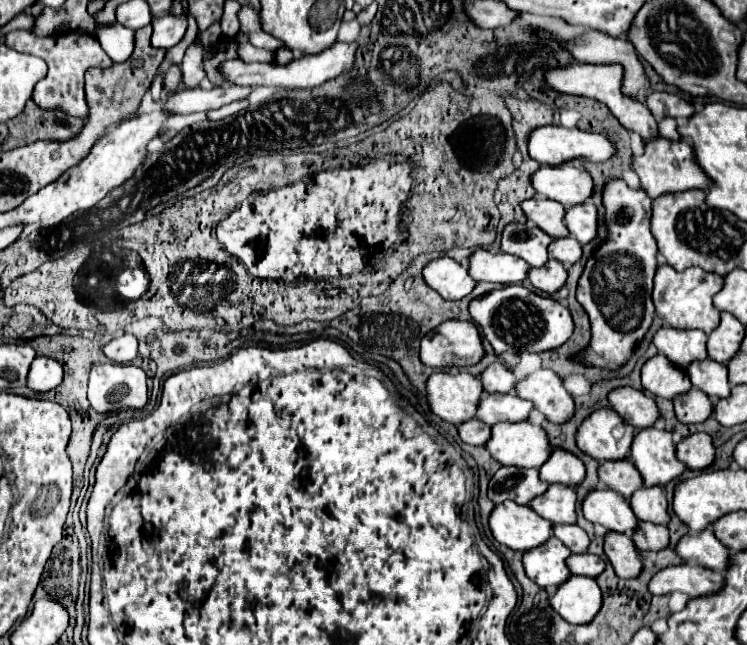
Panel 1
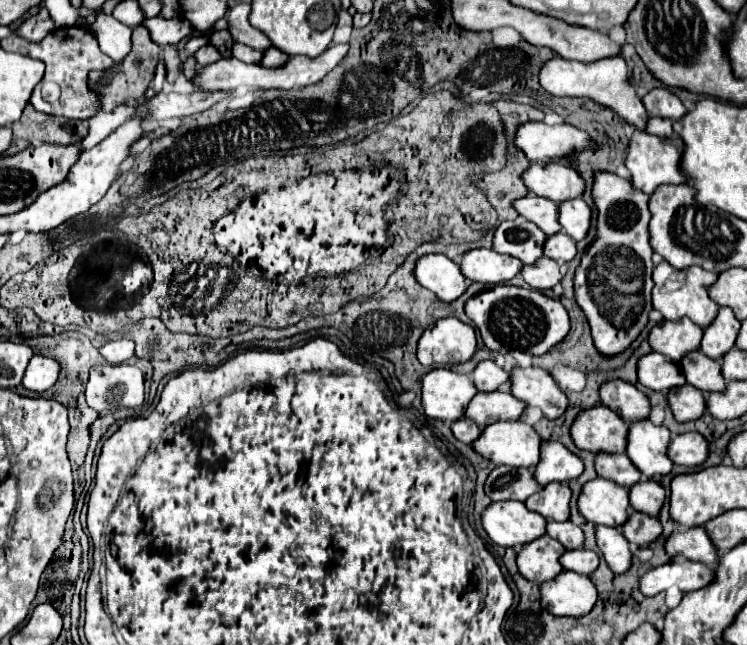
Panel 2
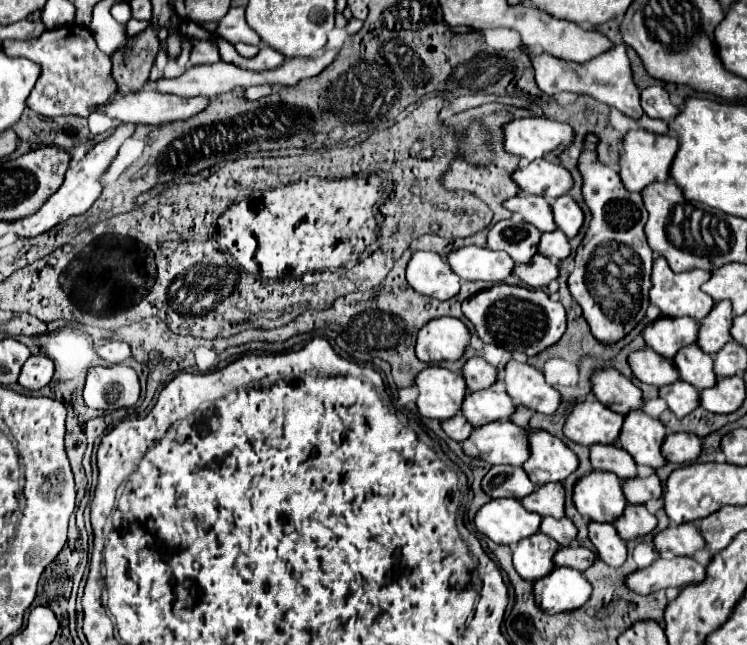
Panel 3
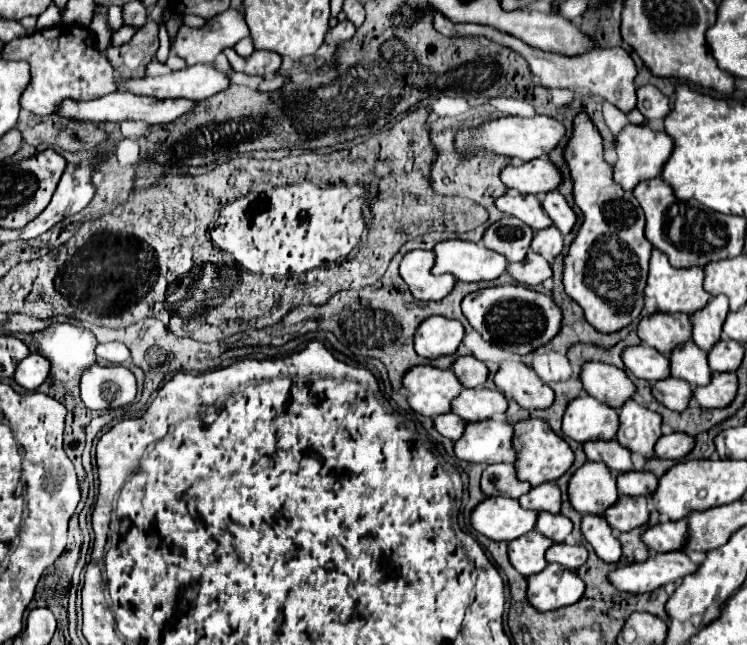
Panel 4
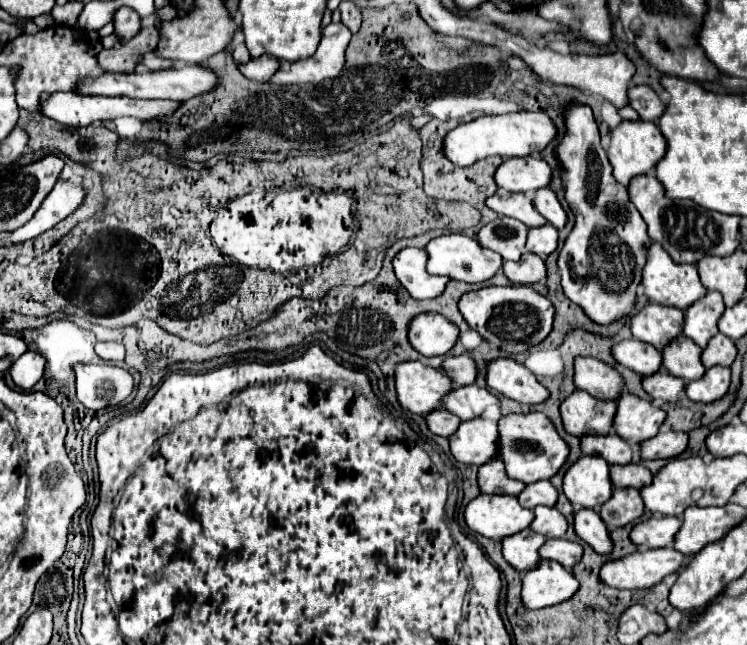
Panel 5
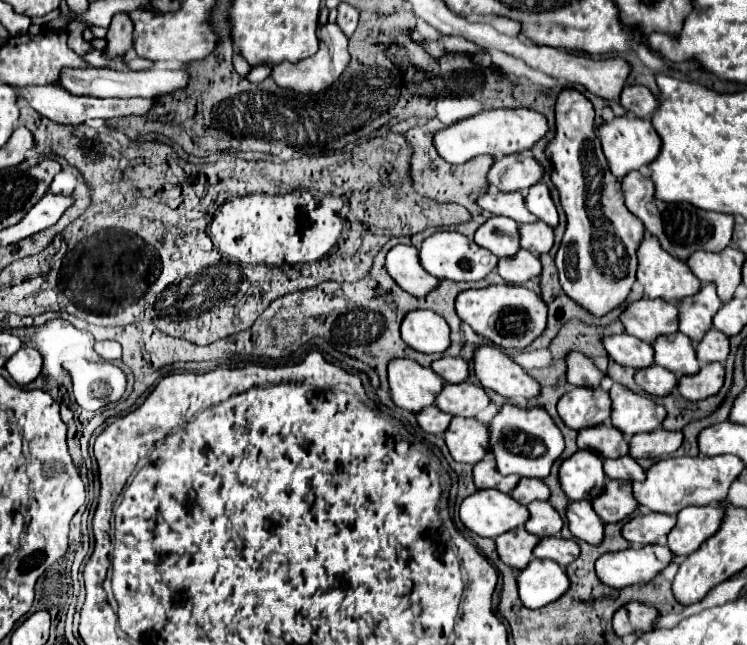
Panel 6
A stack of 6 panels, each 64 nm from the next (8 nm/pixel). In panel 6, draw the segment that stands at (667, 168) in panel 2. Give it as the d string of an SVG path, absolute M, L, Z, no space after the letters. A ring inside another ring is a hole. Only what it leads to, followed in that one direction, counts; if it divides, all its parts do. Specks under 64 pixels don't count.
M622 116L622 118L614 118L612 122L602 124L596 130L602 140L602 150L610 164L610 170L618 180L622 180L632 170L640 170L642 166L648 166L660 154L662 140L660 140L658 132L652 128L650 120L640 120L636 116Z

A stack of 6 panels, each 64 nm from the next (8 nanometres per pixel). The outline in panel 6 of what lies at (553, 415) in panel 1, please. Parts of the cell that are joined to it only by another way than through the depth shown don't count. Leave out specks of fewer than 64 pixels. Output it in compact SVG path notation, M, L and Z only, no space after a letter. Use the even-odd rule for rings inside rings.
M496 346L476 348L474 370L484 388L490 388L504 398L522 396L530 400L540 394L540 384Z

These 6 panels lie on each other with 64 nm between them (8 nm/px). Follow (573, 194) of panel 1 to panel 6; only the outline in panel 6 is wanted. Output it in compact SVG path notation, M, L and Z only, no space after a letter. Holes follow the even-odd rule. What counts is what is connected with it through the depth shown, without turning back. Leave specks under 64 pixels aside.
M520 152L496 160L488 172L488 182L500 192L528 190L532 184L542 182L544 166L534 160L530 152Z

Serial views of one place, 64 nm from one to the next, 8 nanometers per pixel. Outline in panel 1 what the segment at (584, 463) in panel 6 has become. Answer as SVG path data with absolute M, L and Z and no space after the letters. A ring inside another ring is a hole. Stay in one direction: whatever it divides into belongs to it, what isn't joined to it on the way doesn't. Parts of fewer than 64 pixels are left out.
M592 490L582 504L586 520L604 526L610 532L632 534L638 528L638 518L634 516L630 504L608 490Z

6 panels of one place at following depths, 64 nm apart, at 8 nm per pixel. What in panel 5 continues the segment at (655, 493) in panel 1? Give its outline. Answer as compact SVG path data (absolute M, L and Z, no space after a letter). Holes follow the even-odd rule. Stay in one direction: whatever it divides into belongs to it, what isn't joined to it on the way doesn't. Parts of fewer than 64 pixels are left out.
M626 464L624 468L610 468L612 484L616 488L644 488L652 484L652 472L640 464Z

